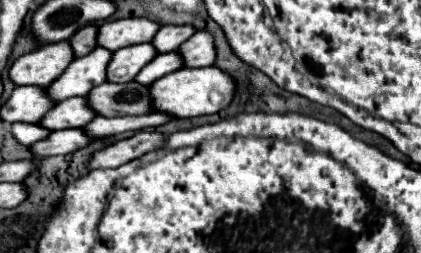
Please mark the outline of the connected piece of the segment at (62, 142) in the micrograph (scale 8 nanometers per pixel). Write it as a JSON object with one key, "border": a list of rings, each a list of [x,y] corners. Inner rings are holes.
{"border":[[[68,128],[60,132],[52,132],[48,138],[32,144],[28,150],[38,156],[38,158],[48,158],[48,156],[64,156],[68,152],[76,152],[90,144],[88,136],[84,136],[82,128]]]}

